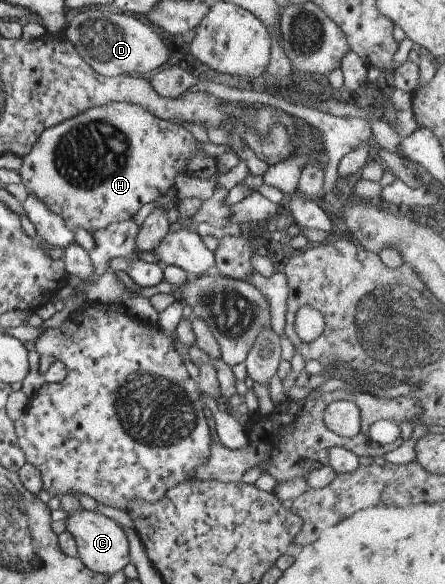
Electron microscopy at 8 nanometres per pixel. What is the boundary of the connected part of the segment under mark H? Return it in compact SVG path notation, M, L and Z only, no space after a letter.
M111 102L103 106L87 109L85 112L68 118L59 124L43 129L43 132L39 133L39 138L37 138L33 146L31 146L31 150L25 156L21 157L22 161L18 173L21 177L21 183L23 183L23 186L27 189L28 194L35 196L37 200L43 203L45 208L48 208L53 214L57 214L69 230L74 230L79 227L92 235L93 232L99 232L99 230L107 228L109 224L115 224L115 222L121 222L122 220L132 220L133 214L135 214L141 206L149 202L154 202L162 195L165 195L167 190L174 186L174 177L178 173L184 172L184 174L189 174L190 171L187 170L187 160L191 160L191 156L195 156L195 154L207 156L200 148L199 142L193 138L189 131L179 126L179 124L173 124L169 120L157 118L157 116L153 116L151 112L147 112L139 105L129 102Z

